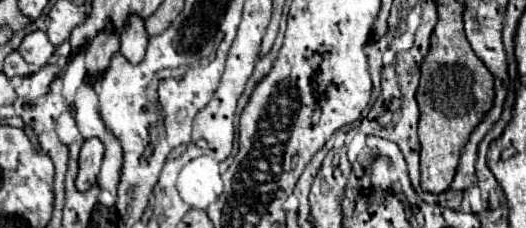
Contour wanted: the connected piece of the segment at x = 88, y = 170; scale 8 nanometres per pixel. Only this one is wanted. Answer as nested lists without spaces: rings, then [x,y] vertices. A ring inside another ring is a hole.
[[[98,138],[84,140],[78,156],[78,176],[74,180],[78,192],[86,192],[88,188],[92,188],[92,184],[96,184],[102,156],[104,156],[104,146]]]

